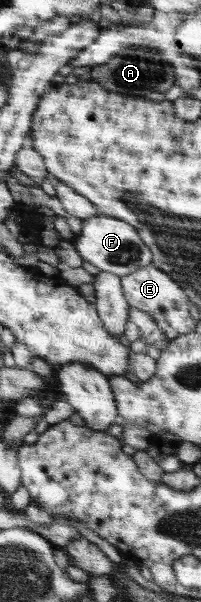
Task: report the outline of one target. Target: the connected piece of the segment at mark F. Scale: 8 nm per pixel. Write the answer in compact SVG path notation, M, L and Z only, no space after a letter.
M98 215L84 219L80 235L72 236L71 240L82 262L90 262L102 273L114 274L120 278L136 273L136 270L151 265L154 260L136 228L112 217Z

